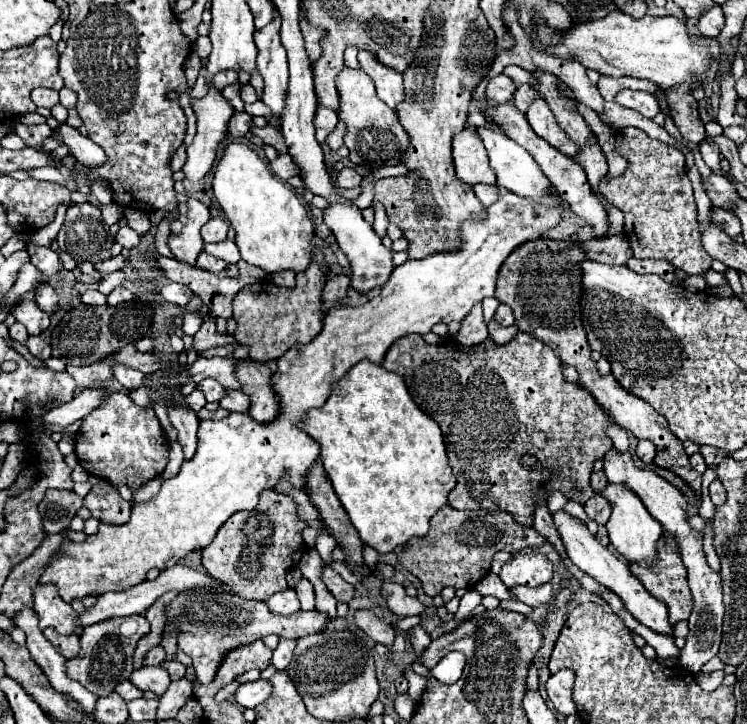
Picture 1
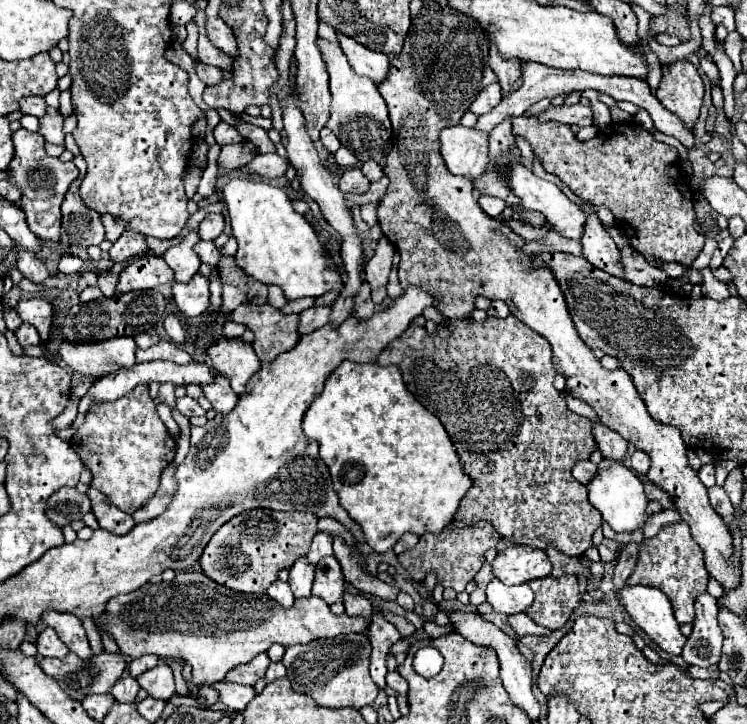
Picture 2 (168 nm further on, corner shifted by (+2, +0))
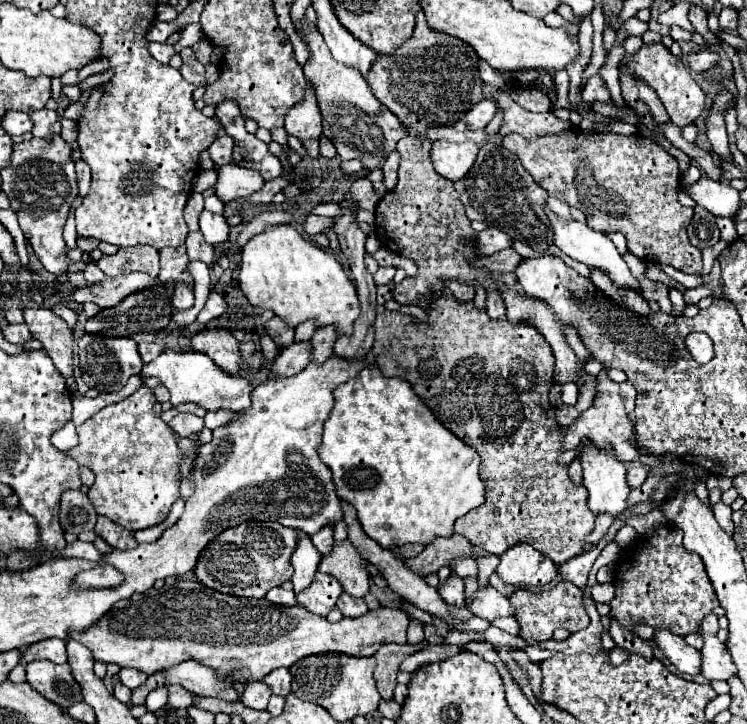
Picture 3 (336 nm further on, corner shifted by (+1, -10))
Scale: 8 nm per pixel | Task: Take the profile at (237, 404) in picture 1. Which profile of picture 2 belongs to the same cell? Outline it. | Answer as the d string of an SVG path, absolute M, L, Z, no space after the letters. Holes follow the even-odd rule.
M212 369L212 375L214 375L214 381L206 383L206 385L200 385L200 387L202 387L206 399L216 409L216 413L230 413L236 407L238 397L236 397L236 393L232 393L230 381L224 375L216 373L214 369Z

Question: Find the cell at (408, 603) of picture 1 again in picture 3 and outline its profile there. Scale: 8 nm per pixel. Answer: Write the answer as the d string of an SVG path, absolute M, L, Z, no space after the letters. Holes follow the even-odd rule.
M335 541L333 551L321 559L319 571L333 575L353 597L365 597L369 591L369 573L367 561L359 555L359 549L349 541Z

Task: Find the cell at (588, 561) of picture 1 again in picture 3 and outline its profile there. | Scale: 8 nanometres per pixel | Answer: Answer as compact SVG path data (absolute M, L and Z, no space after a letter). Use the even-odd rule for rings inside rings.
M655 627L653 631L655 631L653 641L663 651L663 655L677 667L677 671L687 673L687 675L699 675L701 655L697 649L689 647L683 637L671 633L665 627Z

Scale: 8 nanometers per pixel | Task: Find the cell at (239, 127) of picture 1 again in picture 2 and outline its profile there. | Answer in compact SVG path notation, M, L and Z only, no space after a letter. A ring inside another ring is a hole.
M220 121L218 125L216 125L216 129L214 129L214 139L216 139L216 143L222 147L222 145L230 145L230 143L242 143L244 139L240 137L240 133L232 127L232 125L228 125L228 123L224 123L224 121Z

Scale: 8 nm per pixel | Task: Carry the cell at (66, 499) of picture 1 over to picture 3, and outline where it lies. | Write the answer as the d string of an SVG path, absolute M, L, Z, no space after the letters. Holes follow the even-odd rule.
M65 491L59 503L59 523L63 531L79 535L81 531L91 531L97 521L97 513L89 501L89 497L81 491Z

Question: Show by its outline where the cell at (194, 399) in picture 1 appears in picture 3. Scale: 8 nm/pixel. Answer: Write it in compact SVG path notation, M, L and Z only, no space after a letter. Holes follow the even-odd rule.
M177 413L169 425L173 427L173 431L177 431L177 433L183 435L183 437L189 437L189 435L193 435L193 433L199 433L199 431L205 427L201 417L189 415L189 413Z

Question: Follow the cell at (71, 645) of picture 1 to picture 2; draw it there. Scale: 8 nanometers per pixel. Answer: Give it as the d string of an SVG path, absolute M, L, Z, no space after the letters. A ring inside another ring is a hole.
M46 627L38 635L36 647L38 647L40 657L58 657L58 659L62 659L64 655L68 655L68 647L58 639L58 635L52 627Z

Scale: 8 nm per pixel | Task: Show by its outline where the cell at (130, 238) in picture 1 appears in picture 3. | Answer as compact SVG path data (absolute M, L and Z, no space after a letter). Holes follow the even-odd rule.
M149 245L123 247L115 255L103 255L97 265L107 277L117 277L119 273L129 271L145 271L155 277L159 273L159 251Z

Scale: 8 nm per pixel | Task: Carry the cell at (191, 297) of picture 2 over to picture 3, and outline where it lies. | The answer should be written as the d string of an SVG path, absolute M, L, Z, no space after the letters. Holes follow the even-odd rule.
M211 291L211 295L209 295L209 299L207 299L207 303L205 303L205 307L203 307L203 309L201 309L201 313L197 315L197 323L207 325L211 319L215 319L215 317L223 315L223 313L225 313L225 309L227 309L227 303L223 301L223 297L221 297L219 293Z

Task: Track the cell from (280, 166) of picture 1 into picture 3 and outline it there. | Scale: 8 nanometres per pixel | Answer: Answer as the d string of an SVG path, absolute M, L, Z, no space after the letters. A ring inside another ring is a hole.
M235 163L219 167L219 179L215 185L215 195L227 203L239 197L249 197L257 193L265 185L265 179L261 179L259 171L237 167Z

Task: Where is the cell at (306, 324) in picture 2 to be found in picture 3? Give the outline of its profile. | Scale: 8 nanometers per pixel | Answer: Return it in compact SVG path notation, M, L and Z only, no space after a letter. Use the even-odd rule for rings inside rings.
M295 341L273 361L271 371L275 375L297 375L311 361L311 341Z

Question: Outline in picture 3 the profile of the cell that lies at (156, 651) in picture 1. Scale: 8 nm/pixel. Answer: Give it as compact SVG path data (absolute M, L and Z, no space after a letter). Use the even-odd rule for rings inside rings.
M121 669L119 677L121 677L121 683L127 685L129 689L137 689L139 685L143 685L147 681L147 675L137 669Z

